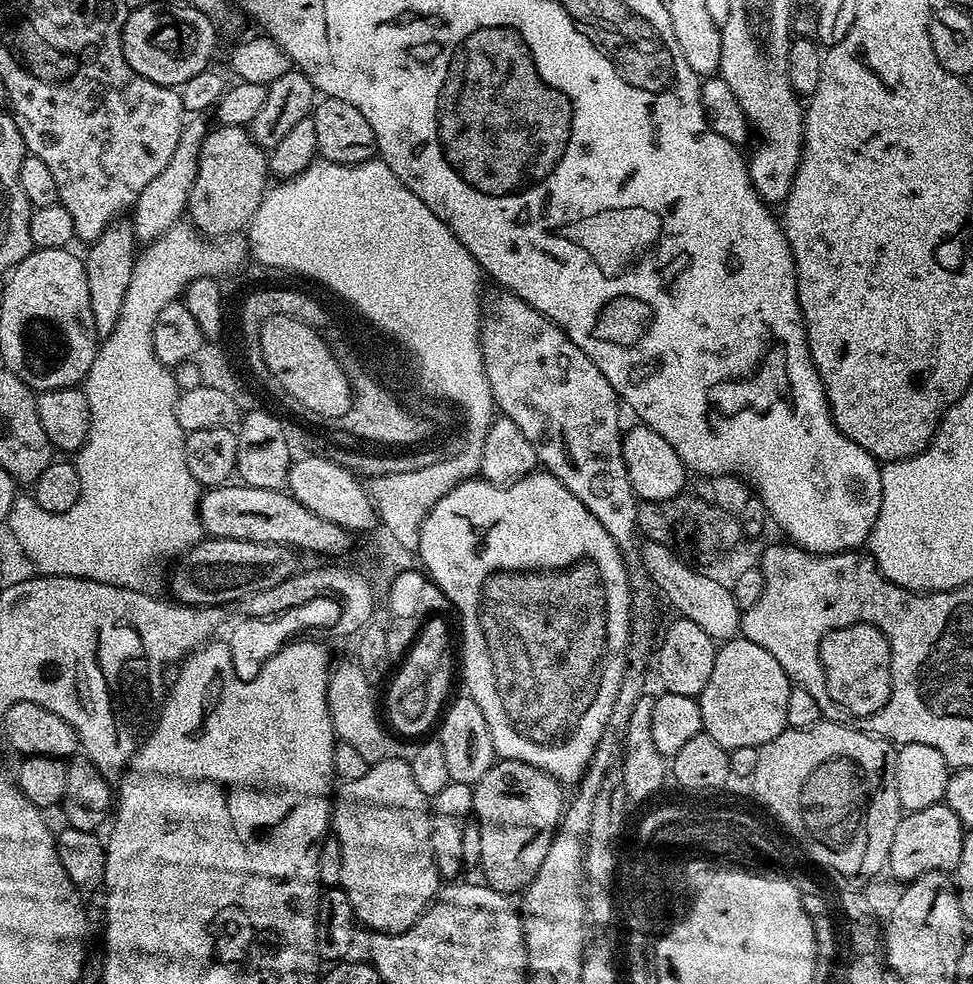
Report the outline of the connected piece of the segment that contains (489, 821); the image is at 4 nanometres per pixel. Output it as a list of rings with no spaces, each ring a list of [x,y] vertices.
[[[497,759],[486,774],[472,790],[472,811],[478,826],[482,830],[482,858],[479,871],[484,871],[483,883],[489,888],[505,894],[519,893],[527,888],[542,866],[542,858],[546,858],[546,850],[550,850],[556,829],[560,827],[560,818],[566,807],[565,789],[559,780],[555,780],[549,772],[530,766],[521,760]]]

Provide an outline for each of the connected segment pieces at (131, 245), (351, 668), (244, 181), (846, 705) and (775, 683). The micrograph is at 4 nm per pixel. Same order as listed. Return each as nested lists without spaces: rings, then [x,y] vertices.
[[[128,222],[111,224],[98,239],[91,241],[88,256],[83,257],[86,282],[90,290],[90,314],[94,318],[97,337],[109,336],[118,326],[118,314],[122,314],[122,301],[130,286],[132,268],[136,265],[138,241]]]
[[[356,662],[340,664],[331,669],[328,677],[328,709],[339,742],[350,742],[369,766],[389,759],[388,736],[376,717],[374,686],[366,680]]]
[[[216,126],[205,135],[198,158],[198,174],[188,199],[191,227],[205,238],[228,238],[239,228],[248,228],[269,191],[270,173],[265,149],[252,140],[247,127]]]
[[[851,624],[828,632],[820,644],[820,660],[828,696],[839,709],[867,718],[889,700],[892,693],[892,652],[888,639],[872,624]]]
[[[743,638],[721,643],[716,649],[710,682],[706,682],[698,697],[703,731],[718,746],[729,750],[742,746],[759,748],[788,727],[786,702],[790,702],[792,687],[782,666],[762,646],[754,646],[754,642]]]

